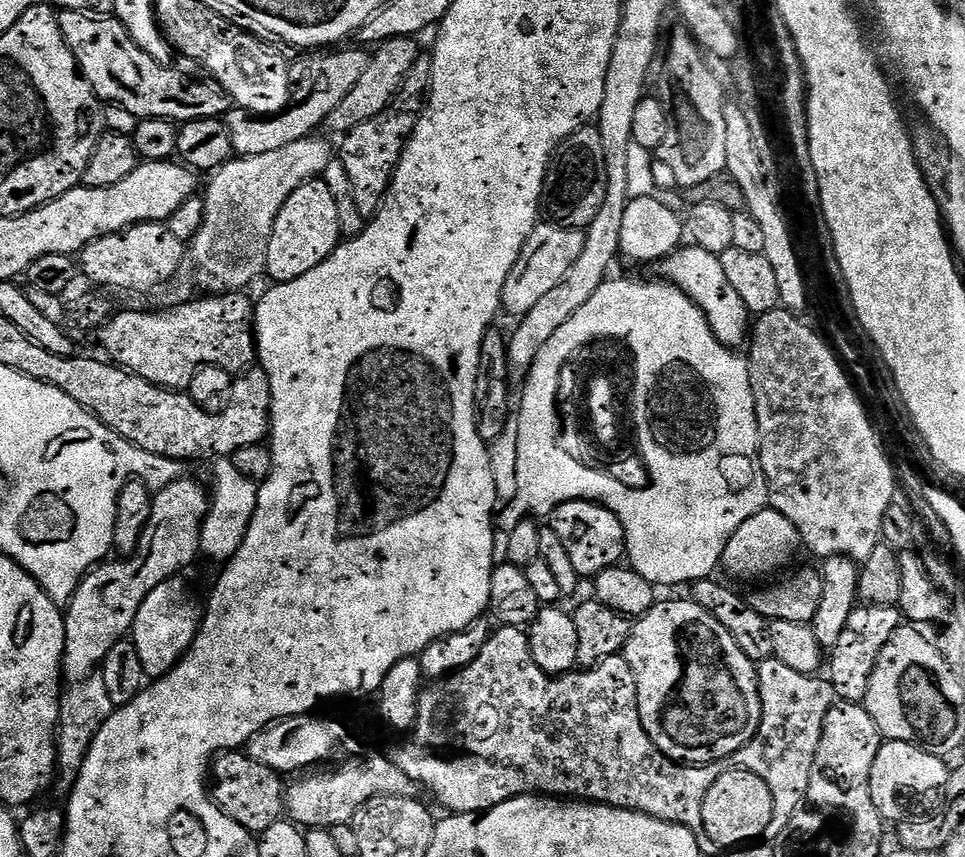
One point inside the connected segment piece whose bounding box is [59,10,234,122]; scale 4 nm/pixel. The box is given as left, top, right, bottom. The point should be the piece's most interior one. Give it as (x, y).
(119, 72)

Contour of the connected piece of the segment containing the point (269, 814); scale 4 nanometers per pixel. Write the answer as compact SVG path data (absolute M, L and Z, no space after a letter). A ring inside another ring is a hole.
M228 750L216 757L210 769L210 791L212 799L219 808L222 809L238 826L245 828L247 832L259 834L270 830L274 822L282 819L286 812L286 783L285 777L281 773L275 772L270 766L262 766L262 762L254 762L243 751Z

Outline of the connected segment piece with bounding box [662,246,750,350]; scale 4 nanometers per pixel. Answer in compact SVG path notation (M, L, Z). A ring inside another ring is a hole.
M681 246L671 256L663 258L662 266L665 274L663 277L683 289L703 309L704 316L707 317L708 324L716 336L728 348L739 349L741 347L739 344L743 340L745 343L750 332L750 313L742 298L738 298L738 290L730 286L730 278L726 278L722 271L720 257L695 246Z

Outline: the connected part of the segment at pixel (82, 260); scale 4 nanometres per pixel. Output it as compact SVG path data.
M157 222L155 224L135 224L134 226L130 226L129 228L122 229L121 232L115 232L114 234L106 234L102 238L98 238L94 242L90 242L86 247L84 247L84 251L79 253L78 256L78 268L81 273L84 272L89 276L90 279L93 280L93 285L96 286L108 286L104 284L110 284L114 288L156 288L159 284L164 284L167 280L172 280L176 276L176 271L180 268L180 263L186 260L186 244L185 241L179 240L178 238L174 238L174 234L170 234L170 230L168 229L167 223Z

